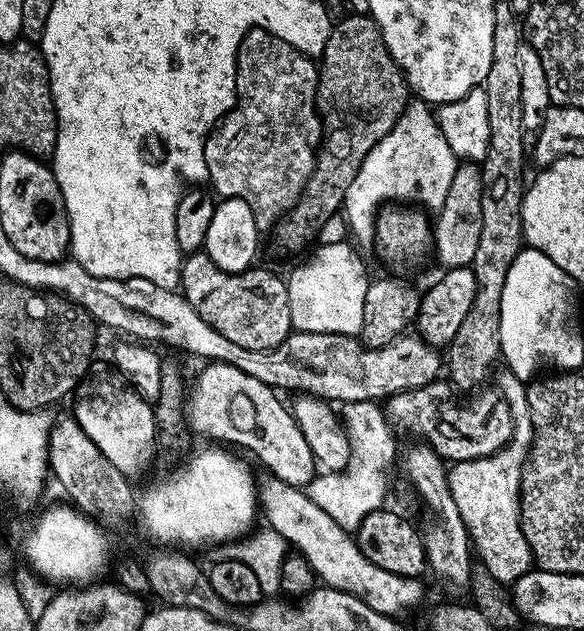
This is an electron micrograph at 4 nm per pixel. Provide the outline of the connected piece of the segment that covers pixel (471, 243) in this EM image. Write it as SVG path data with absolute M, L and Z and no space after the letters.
M461 161L454 172L454 180L450 180L450 192L446 192L446 204L434 218L432 241L434 255L441 262L444 270L453 270L463 266L471 266L474 252L478 252L478 236L482 236L482 176L477 163Z

